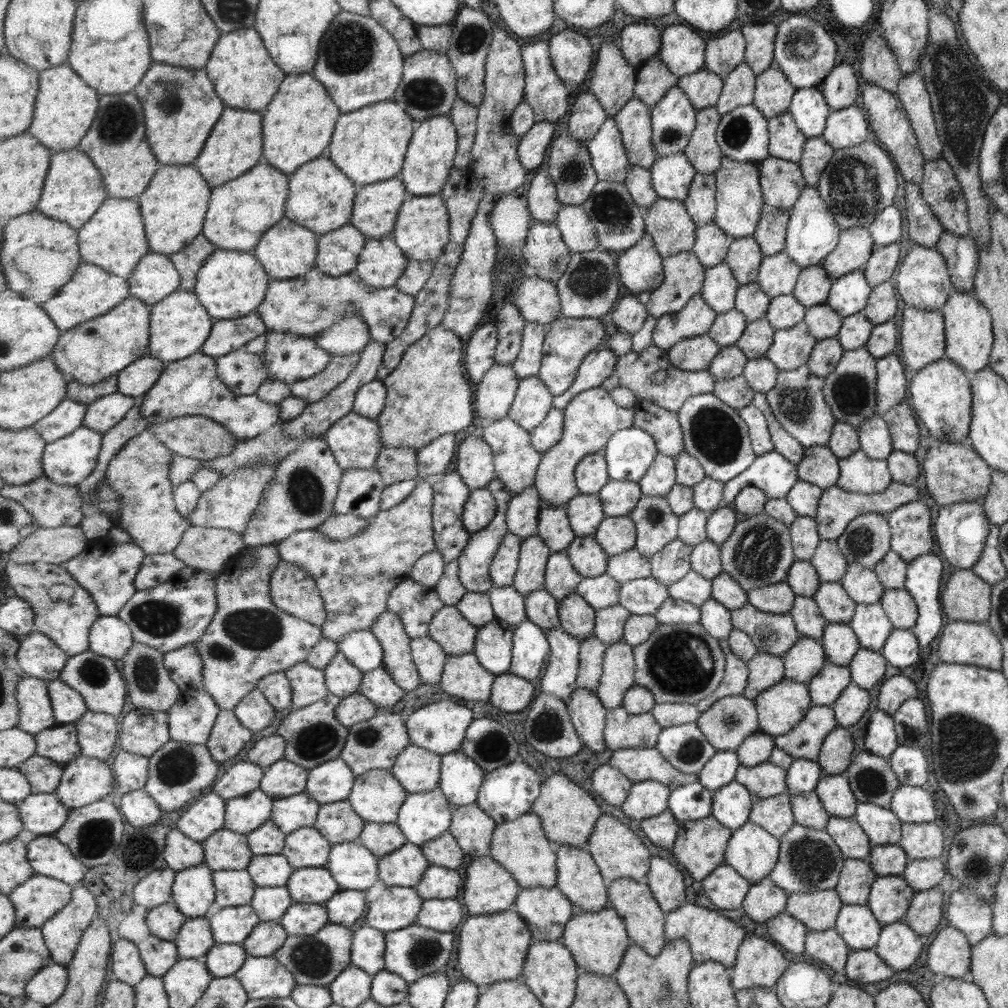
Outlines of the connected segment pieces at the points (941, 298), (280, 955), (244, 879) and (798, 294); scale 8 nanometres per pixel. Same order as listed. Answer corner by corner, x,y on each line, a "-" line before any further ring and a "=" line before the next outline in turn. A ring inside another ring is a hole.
912,244
907,251
895,274
895,288
897,294
904,303
904,307
912,306
919,310
937,310
947,300
953,288
950,285
950,278
943,257
934,247
919,246
=
329,922
311,936
289,935
281,949
273,956
294,975
298,985
329,986
352,966
352,941
354,932
342,924
=
247,869
214,871
214,883
218,892
215,906
211,906
207,916
213,916
231,906
251,905
259,887
=
819,264
802,268
793,287
792,296
805,308
825,304
832,283

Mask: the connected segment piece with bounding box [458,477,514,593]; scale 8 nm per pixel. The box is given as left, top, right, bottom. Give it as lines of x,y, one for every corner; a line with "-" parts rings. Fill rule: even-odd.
496,477
494,481
487,487
489,491
498,500
498,514
495,516
490,526
471,535
463,555
460,557
460,579
463,586
467,587
468,592
489,593
494,588
494,581
490,573
491,566
495,556
498,554
499,548
502,546
503,539
508,534
507,512
511,499
514,494
508,490
507,484
501,478

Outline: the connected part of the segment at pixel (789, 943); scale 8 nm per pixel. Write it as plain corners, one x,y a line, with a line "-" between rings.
784,911
767,920
765,930
769,940
775,942
781,949
791,954
804,952
804,938
809,930

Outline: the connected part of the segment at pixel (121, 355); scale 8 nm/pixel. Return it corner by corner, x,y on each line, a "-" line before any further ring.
129,296
109,313
62,331
50,356
65,376
83,384
103,382
149,354
152,307

